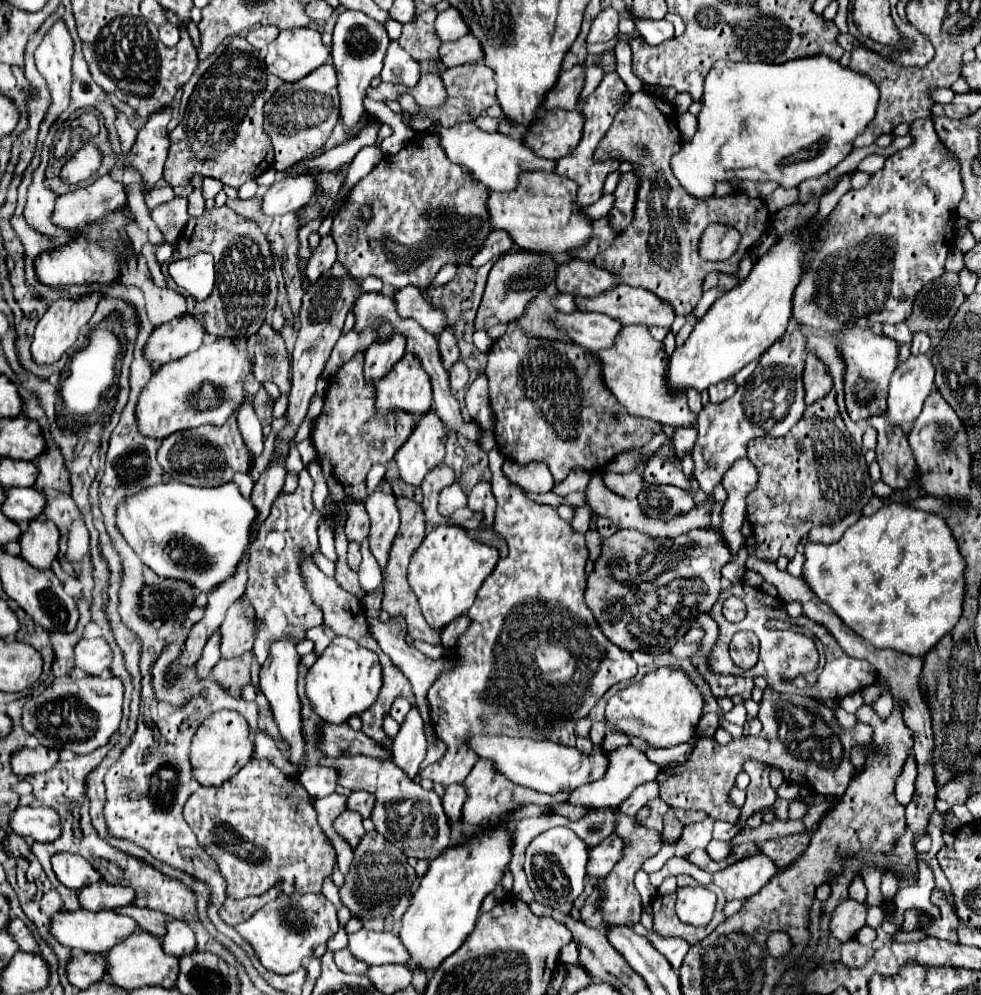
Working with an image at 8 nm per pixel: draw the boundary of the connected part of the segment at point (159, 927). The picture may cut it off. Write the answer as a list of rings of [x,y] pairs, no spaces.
[[[126,905],[126,907],[118,907],[114,909],[116,913],[122,913],[122,915],[128,915],[132,917],[144,931],[148,931],[150,935],[162,939],[162,935],[166,935],[166,915],[158,913],[158,911],[150,911],[150,909],[138,909],[138,907],[132,907],[132,905]]]

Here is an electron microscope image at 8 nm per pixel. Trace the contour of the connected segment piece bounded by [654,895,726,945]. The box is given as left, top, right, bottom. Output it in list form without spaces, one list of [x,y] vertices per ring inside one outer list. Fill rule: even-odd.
[[[674,895],[668,897],[668,899],[660,899],[660,905],[664,909],[654,909],[654,931],[658,931],[664,937],[682,937],[682,939],[688,941],[688,945],[696,945],[696,943],[700,943],[706,935],[710,935],[724,921],[724,915],[722,915],[724,903],[726,903],[724,895],[718,895],[716,911],[714,911],[714,917],[712,917],[710,925],[704,927],[704,929],[696,929],[696,927],[684,925],[676,917],[676,911],[674,911]]]

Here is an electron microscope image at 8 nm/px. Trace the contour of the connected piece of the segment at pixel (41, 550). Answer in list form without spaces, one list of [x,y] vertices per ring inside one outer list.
[[[36,517],[22,531],[18,545],[24,561],[38,569],[50,569],[52,561],[58,557],[58,529],[52,521]]]

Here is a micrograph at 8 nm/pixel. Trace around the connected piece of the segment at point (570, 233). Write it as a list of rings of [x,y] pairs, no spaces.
[[[524,171],[518,177],[518,185],[516,189],[508,191],[508,193],[494,193],[490,191],[488,199],[486,199],[486,209],[490,215],[490,231],[506,231],[512,239],[512,243],[516,243],[518,249],[522,251],[532,251],[532,253],[560,253],[560,251],[572,251],[576,247],[582,247],[588,243],[592,227],[590,221],[580,215],[578,205],[574,203],[576,199],[576,183],[570,179],[562,179],[554,173],[548,171]]]

